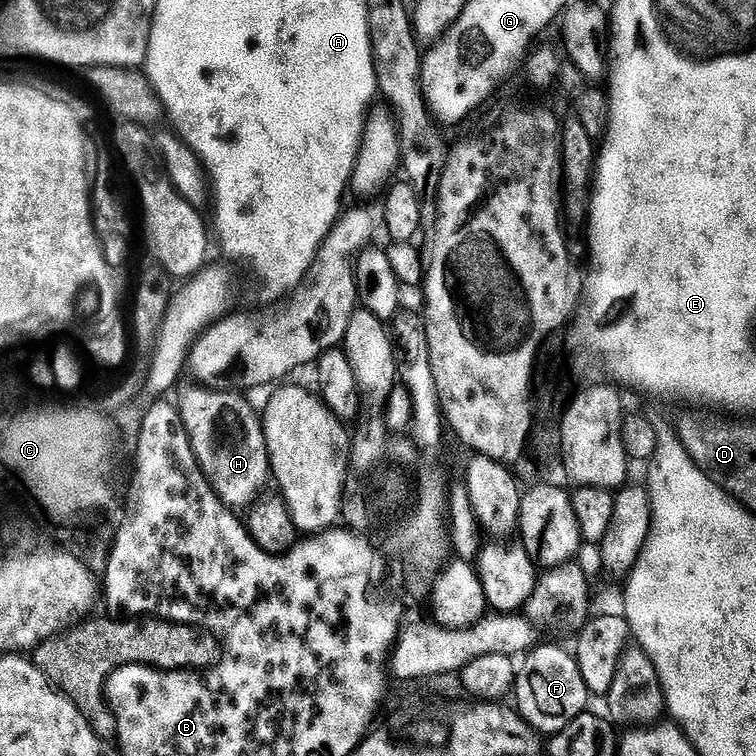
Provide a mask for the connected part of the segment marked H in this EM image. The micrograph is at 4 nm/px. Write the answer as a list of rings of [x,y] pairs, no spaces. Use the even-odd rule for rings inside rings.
[[[188,388],[180,396],[179,423],[183,424],[192,443],[192,455],[222,503],[232,510],[241,510],[257,503],[260,491],[270,484],[272,464],[268,460],[268,443],[261,417],[236,392],[211,392],[208,388]]]

